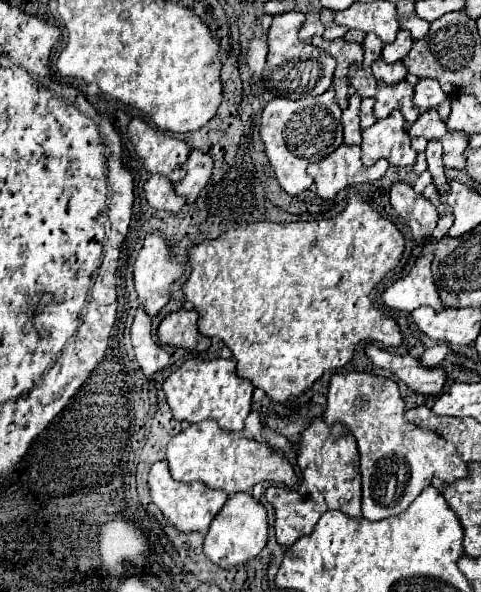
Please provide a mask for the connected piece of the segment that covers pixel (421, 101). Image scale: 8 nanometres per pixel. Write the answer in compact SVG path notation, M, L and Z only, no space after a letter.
M419 78L417 86L415 86L413 104L415 104L419 110L435 108L435 110L439 112L439 116L441 116L443 120L447 120L447 116L449 116L449 106L451 106L451 96L441 90L441 86L439 86L437 80L433 80L433 78Z

